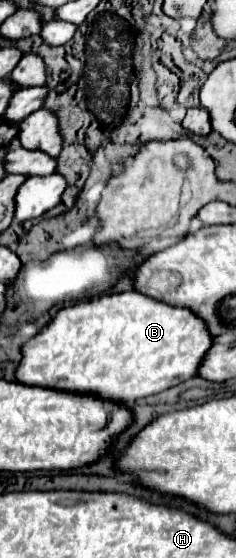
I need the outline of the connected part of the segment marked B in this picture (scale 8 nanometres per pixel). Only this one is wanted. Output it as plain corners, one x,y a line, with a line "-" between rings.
130,290
62,308
40,334
22,346
24,358
16,370
16,378
28,386
66,392
92,392
102,398
134,402
142,396
158,394
170,386
198,376
198,368
202,366
212,344
214,336
210,334
208,324
190,308
168,306
166,302

